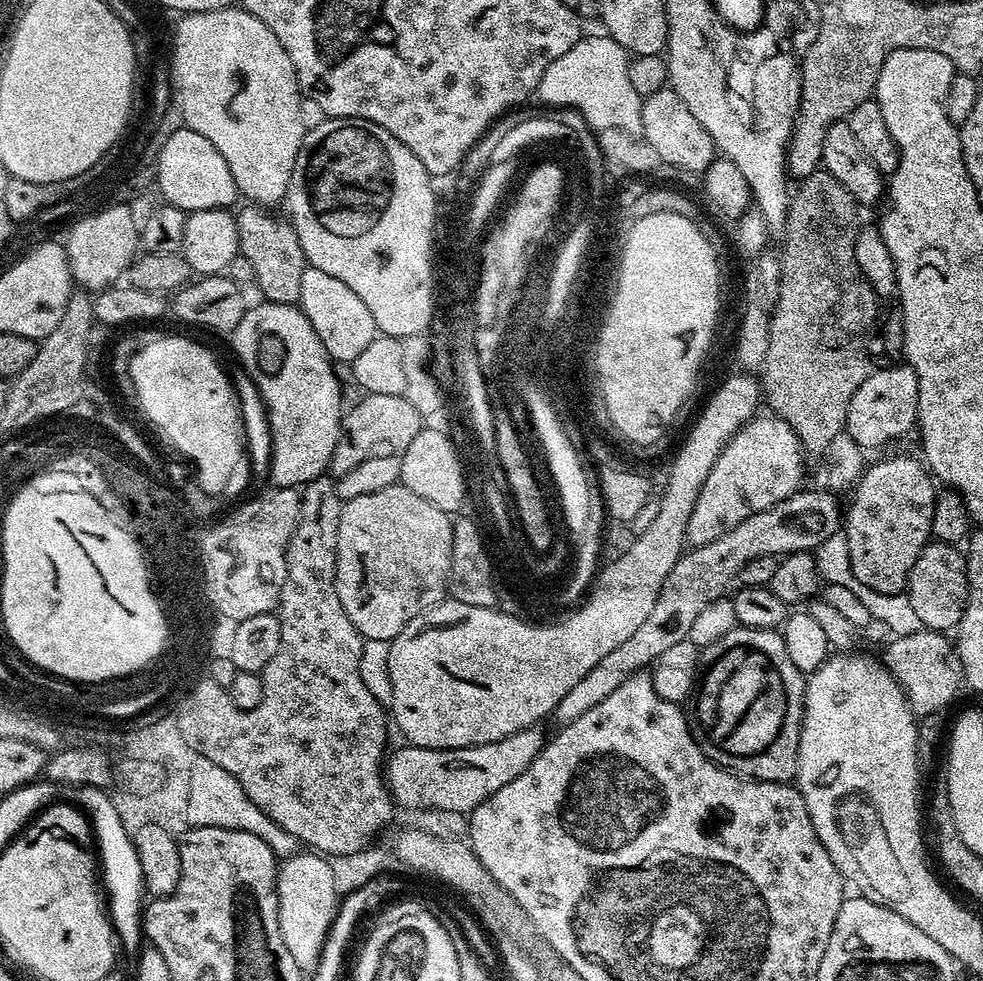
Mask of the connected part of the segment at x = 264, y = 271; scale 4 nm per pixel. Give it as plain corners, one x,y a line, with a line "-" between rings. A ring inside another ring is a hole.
244,206
241,212
235,213
240,239
240,255
254,266
256,275
255,287
269,304
296,304
299,301
299,290
306,261
302,254
302,246
298,242
298,234
287,219
279,220
276,216
267,216
260,206

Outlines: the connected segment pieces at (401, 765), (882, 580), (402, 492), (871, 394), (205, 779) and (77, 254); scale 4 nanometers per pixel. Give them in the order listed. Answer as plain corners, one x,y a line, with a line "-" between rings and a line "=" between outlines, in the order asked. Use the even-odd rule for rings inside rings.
539,727
518,730
518,734
510,734
510,738
502,738
498,742
475,744
469,748
418,748
403,746
396,753
387,757
384,766
384,779
388,782
388,791
393,801
404,808
437,808
440,812
472,813
479,804
486,802
490,794
502,790
506,782
514,782
530,762
545,746
546,736
540,733
=
888,456
877,464
869,463
854,485
852,505
847,505
842,516
854,578
862,586
878,590
878,594
904,592
918,554
930,542
938,488
929,469
917,460
912,456
=
397,482
374,494
362,494
340,505
338,518
338,554
336,555
336,589
346,610
346,618
365,640
391,640
418,614
445,599
452,570
453,517
438,510
434,502
418,498
414,490
=
896,362
892,368
880,368
869,371
866,382
858,386
854,398
850,398
848,423
846,430
854,442
858,442
865,450
880,448
899,436
917,427
918,421
918,378
907,363
=
196,756
193,761
188,768
188,801
184,800
182,804
191,827
218,826
226,830
258,834
258,838
266,841
280,858
287,858
297,851
298,842
294,834
286,834
286,830
278,827
261,808
254,806
254,802
246,798
242,786
238,786
234,774
226,774
222,766
214,766
214,762
201,756
=
113,203
113,208
104,208
101,212
92,212
84,216
68,232
66,251
68,265
72,271
73,281
80,284
81,289
103,290
115,285
116,280
125,275
128,267
138,255
138,220
132,217
132,212
127,203

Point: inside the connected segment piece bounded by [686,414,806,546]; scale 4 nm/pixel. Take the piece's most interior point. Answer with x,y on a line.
763,464

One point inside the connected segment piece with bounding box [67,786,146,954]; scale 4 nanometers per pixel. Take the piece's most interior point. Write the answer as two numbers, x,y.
122,881

